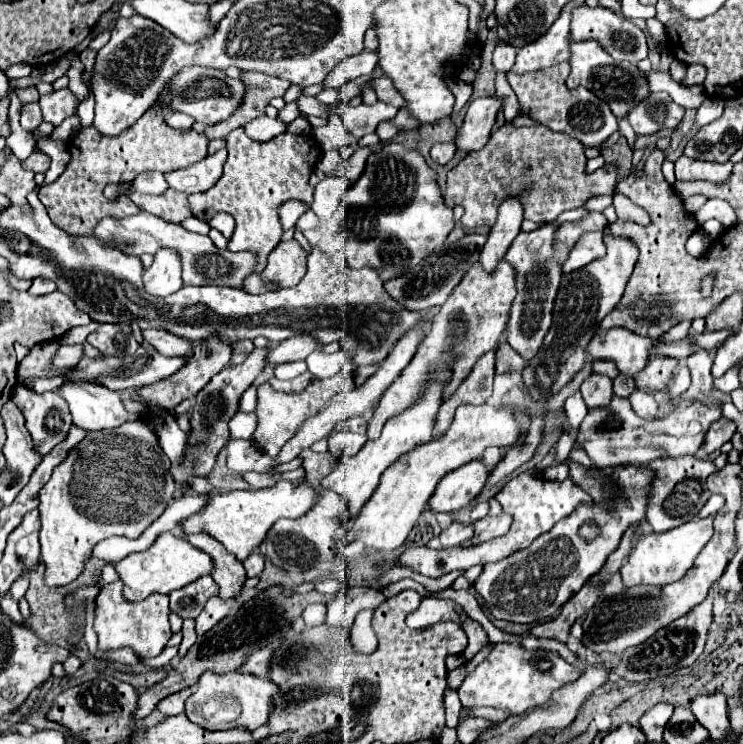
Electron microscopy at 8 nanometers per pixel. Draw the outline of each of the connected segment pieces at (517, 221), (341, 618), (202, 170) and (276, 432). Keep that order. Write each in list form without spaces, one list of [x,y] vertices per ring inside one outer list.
[[[506,198],[500,204],[498,220],[492,226],[492,230],[488,234],[488,240],[482,248],[480,260],[478,260],[484,268],[484,272],[494,272],[496,270],[498,262],[504,258],[506,250],[510,248],[510,244],[518,236],[520,224],[522,224],[522,204],[516,198]]]
[[[342,586],[334,600],[328,602],[328,614],[326,624],[330,626],[352,626],[356,614],[362,608],[378,608],[378,602],[382,602],[382,592],[372,588],[350,588]]]
[[[222,148],[188,168],[166,172],[164,178],[166,178],[168,186],[178,192],[184,192],[184,194],[206,192],[208,188],[212,188],[216,184],[216,180],[220,180],[224,162],[226,162],[226,150]]]
[[[324,378],[324,380],[316,380],[312,382],[308,388],[304,388],[302,392],[296,394],[284,394],[284,392],[276,392],[268,382],[258,386],[258,406],[256,406],[256,414],[258,414],[258,428],[252,434],[252,442],[266,452],[268,456],[276,456],[282,448],[282,444],[294,436],[294,432],[298,430],[298,426],[314,416],[318,410],[324,408],[324,404],[332,398],[332,394],[336,392],[336,378]]]

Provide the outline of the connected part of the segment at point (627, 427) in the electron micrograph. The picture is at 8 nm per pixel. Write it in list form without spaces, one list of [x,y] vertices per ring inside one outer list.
[[[612,396],[608,406],[588,410],[588,416],[582,420],[578,428],[574,446],[582,446],[598,468],[608,468],[626,462],[652,462],[656,458],[676,458],[684,454],[696,454],[704,444],[706,432],[720,416],[722,416],[720,410],[710,410],[700,402],[692,402],[682,412],[672,412],[666,418],[642,420],[634,414],[628,398]]]

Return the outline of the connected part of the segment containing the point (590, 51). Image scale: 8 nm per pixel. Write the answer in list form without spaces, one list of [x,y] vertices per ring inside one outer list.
[[[594,40],[574,42],[570,46],[570,60],[568,62],[570,62],[570,76],[566,80],[566,86],[568,88],[578,88],[578,86],[588,88],[598,98],[608,102],[614,116],[618,116],[618,118],[626,116],[650,92],[648,84],[646,84],[646,76],[644,76],[644,72],[640,72],[636,68],[636,64],[630,64],[630,62],[614,64],[614,60],[610,60],[610,54],[602,52],[602,48],[598,48],[598,44],[594,44]]]

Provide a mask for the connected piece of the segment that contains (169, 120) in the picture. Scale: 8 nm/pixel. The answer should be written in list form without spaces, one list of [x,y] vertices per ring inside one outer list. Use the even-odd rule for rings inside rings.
[[[172,112],[172,114],[164,116],[164,122],[172,128],[190,128],[194,124],[194,118],[188,114],[182,114],[182,112]]]

